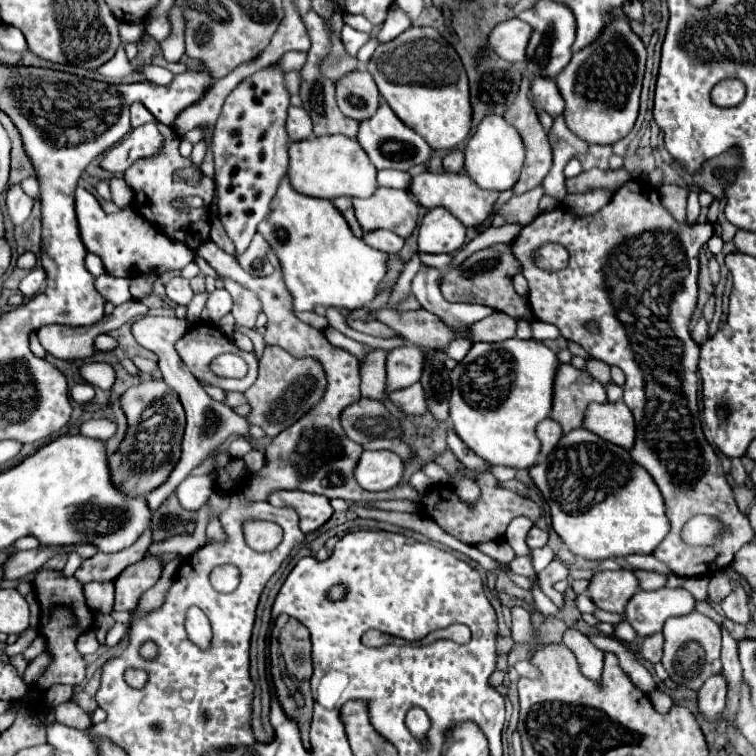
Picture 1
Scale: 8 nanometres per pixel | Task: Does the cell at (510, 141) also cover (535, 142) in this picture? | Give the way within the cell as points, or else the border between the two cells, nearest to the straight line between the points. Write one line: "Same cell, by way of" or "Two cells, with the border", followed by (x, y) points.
Two cells, with the border (503, 115), (504, 119), (510, 125), (513, 125), (515, 130), (520, 132), (526, 146), (524, 166), (522, 167), (520, 178), (513, 189)

